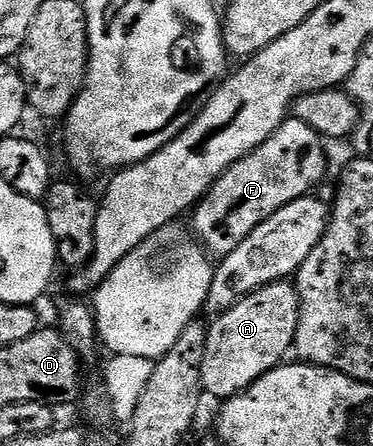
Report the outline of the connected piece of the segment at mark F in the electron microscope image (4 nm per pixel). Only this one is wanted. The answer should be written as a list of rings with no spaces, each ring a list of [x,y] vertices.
[[[288,116],[265,144],[233,164],[211,185],[207,197],[190,215],[194,237],[212,255],[233,252],[233,248],[237,248],[253,228],[269,220],[273,212],[316,189],[314,186],[327,174],[327,150],[323,145],[323,135],[300,118]]]

